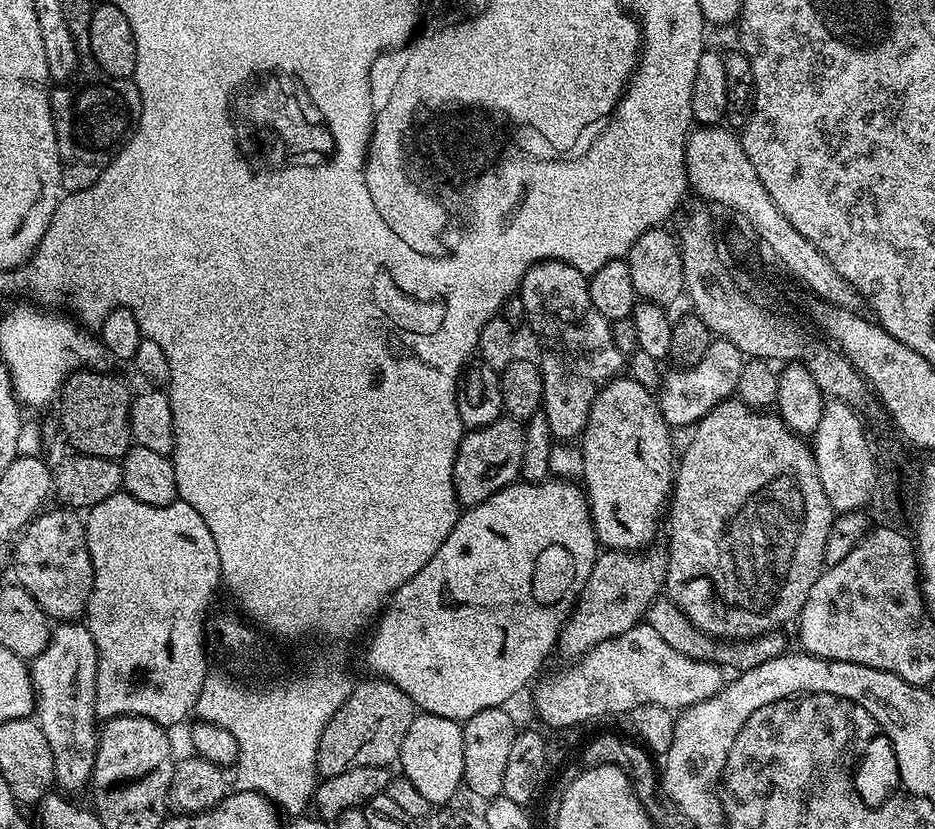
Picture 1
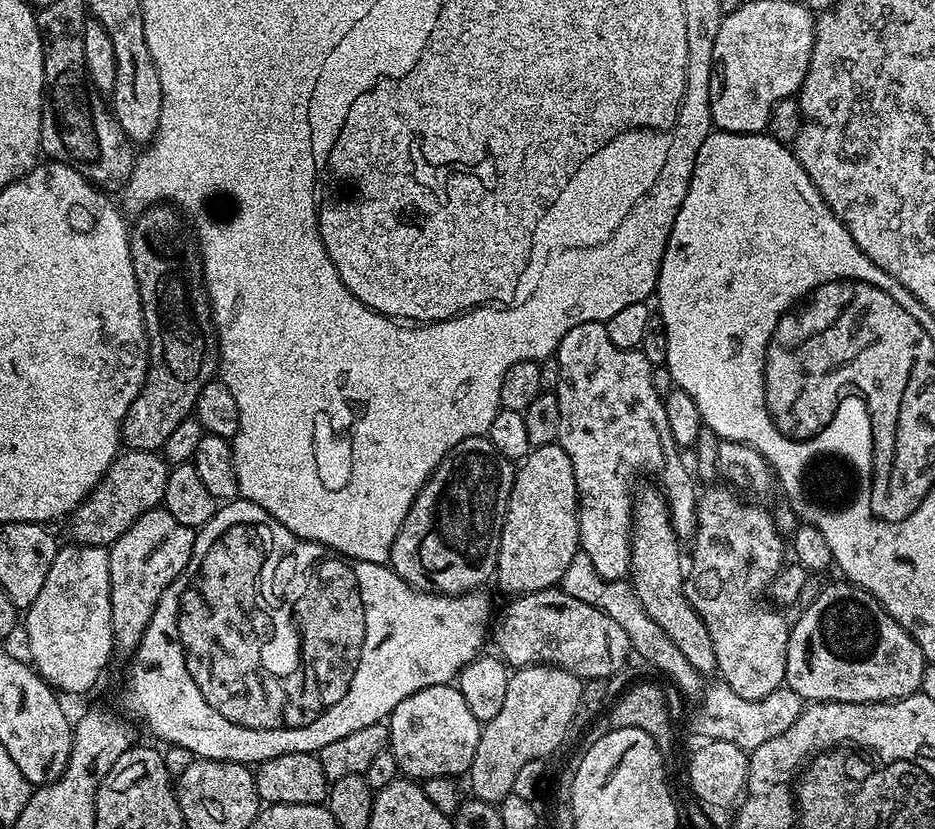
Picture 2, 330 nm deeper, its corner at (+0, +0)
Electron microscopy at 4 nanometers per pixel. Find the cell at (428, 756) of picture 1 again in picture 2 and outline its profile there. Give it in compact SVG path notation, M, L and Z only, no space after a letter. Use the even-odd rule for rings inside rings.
M446 683L418 690L394 706L386 723L390 750L405 777L420 782L439 776L460 778L471 769L482 721L470 714L459 687Z

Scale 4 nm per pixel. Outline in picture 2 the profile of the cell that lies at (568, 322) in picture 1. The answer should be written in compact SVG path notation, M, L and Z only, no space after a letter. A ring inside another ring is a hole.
M582 322L582 326L574 326L574 330L570 330L566 338L562 338L554 355L558 366L562 366L562 382L558 382L555 391L560 411L558 442L562 450L570 454L570 466L574 466L574 482L580 491L580 551L590 558L590 562L594 562L594 570L598 570L602 578L623 581L632 567L632 483L635 482L636 475L639 472L653 472L661 480L659 483L662 485L664 499L668 501L672 525L678 534L695 533L698 491L692 485L690 472L688 477L687 470L680 465L682 452L672 443L670 422L666 422L664 397L658 394L658 390L654 390L654 366L644 357L643 352L635 348L614 346L603 324Z

